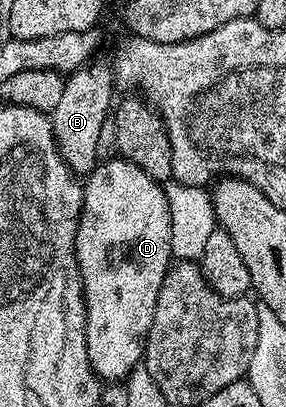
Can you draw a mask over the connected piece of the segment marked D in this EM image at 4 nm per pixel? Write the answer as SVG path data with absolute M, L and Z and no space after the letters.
M119 156L101 161L87 175L83 187L84 203L76 233L76 255L84 285L86 352L97 378L105 383L116 382L119 378L120 381L127 379L130 368L141 365L158 292L162 280L168 275L168 267L174 262L170 248L170 208L166 204L163 185L146 176L138 164L130 164Z

